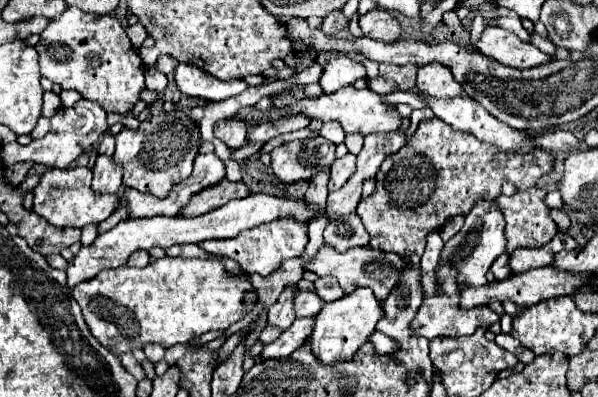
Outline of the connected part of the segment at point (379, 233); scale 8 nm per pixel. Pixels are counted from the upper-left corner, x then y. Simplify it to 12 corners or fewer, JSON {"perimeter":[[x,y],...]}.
{"perimeter":[[422,120],[356,212],[372,248],[422,256],[426,236],[536,186],[554,158],[504,156]]}

